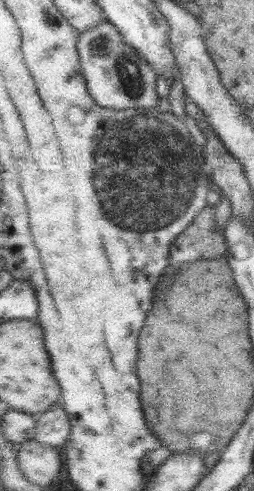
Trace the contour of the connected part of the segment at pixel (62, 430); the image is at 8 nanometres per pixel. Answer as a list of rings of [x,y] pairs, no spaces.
[[[62,402],[38,416],[37,439],[51,448],[66,447],[72,432],[73,421]]]

